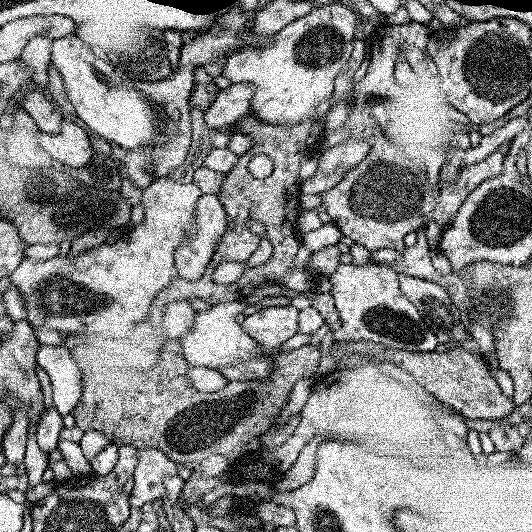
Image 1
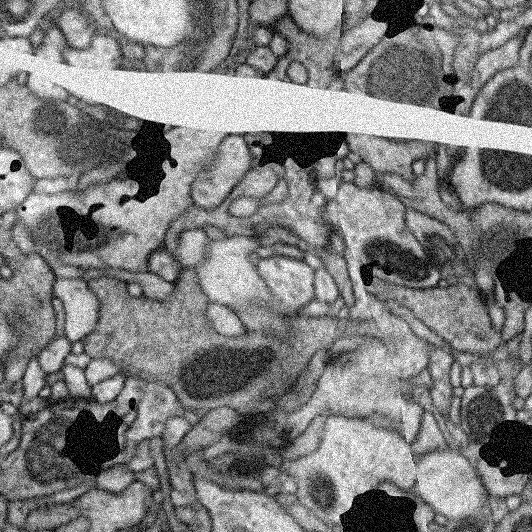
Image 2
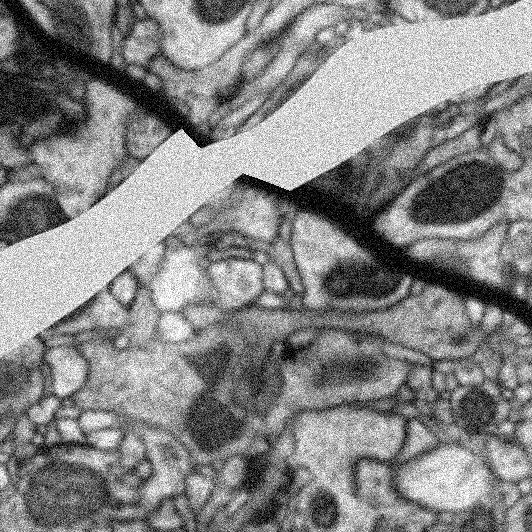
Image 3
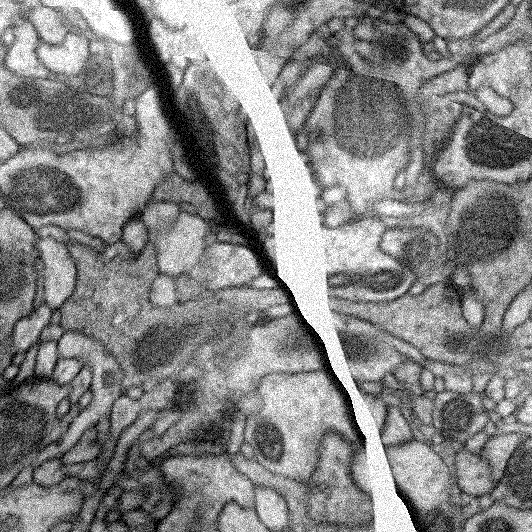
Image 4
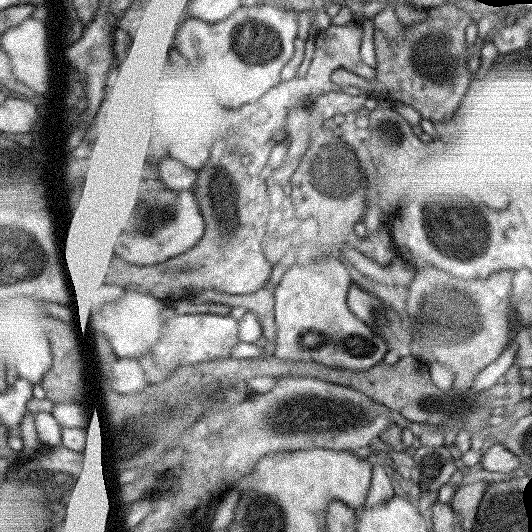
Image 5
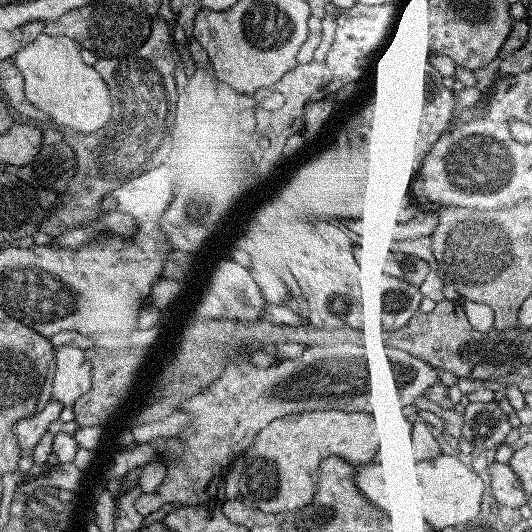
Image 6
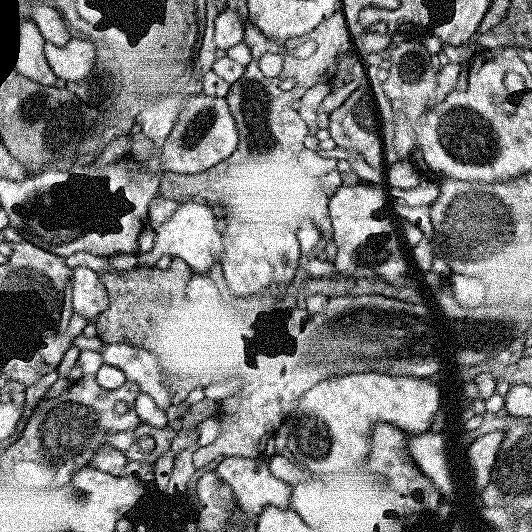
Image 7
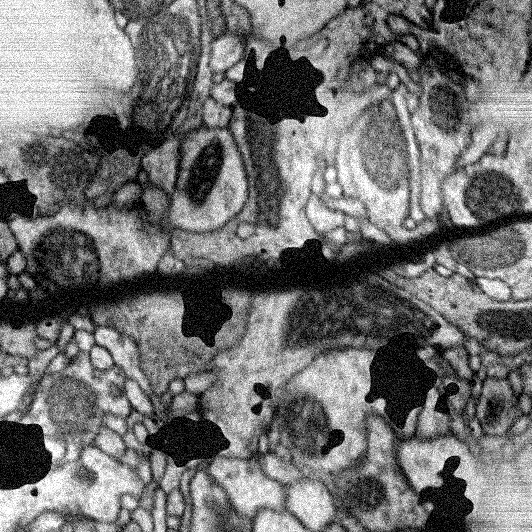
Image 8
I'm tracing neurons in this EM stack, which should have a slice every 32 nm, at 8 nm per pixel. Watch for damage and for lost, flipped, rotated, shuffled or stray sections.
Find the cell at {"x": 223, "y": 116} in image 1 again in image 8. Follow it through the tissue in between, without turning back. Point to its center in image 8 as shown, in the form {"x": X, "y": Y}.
{"x": 226, "y": 52}

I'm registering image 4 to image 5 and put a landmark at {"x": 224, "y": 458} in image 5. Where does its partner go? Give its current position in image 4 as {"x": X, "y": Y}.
{"x": 228, "y": 378}

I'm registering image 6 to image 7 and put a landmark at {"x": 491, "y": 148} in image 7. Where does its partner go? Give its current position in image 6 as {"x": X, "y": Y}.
{"x": 501, "y": 176}

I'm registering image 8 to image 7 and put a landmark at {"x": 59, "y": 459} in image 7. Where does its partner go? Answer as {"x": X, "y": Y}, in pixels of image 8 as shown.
{"x": 68, "y": 435}

